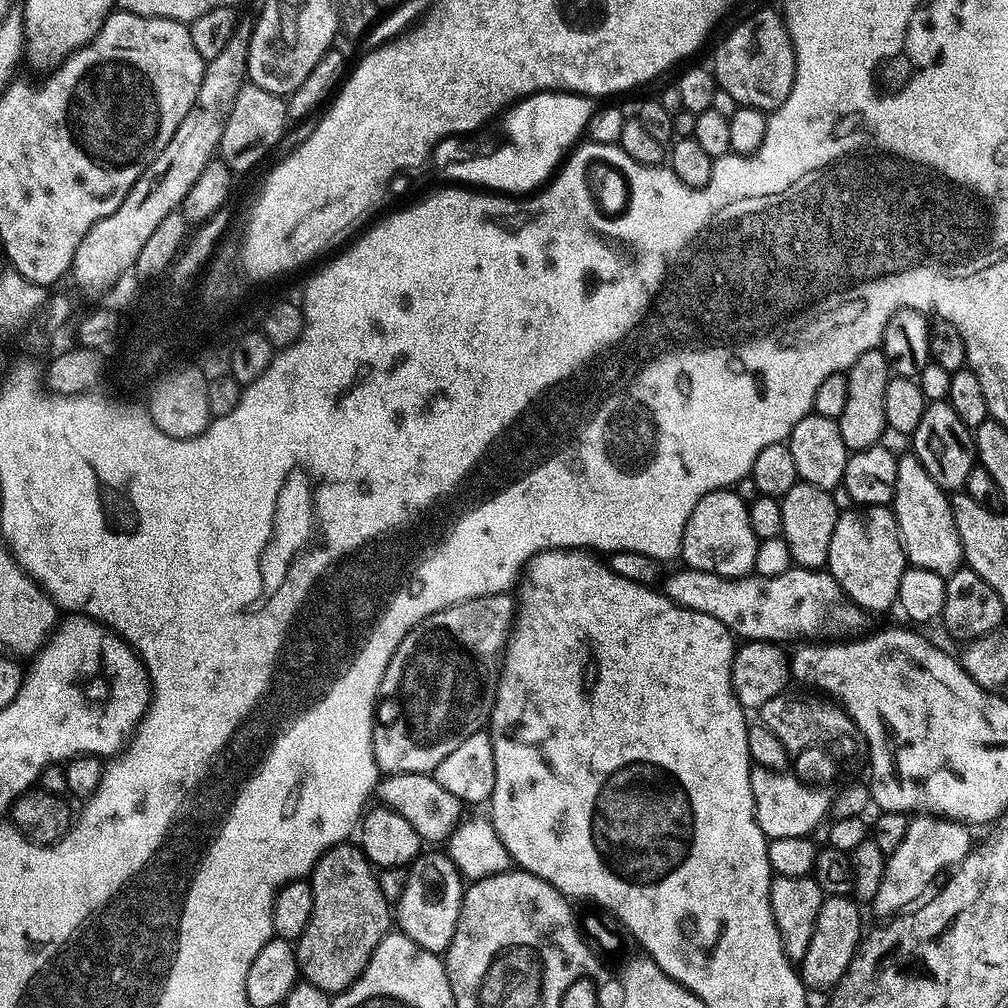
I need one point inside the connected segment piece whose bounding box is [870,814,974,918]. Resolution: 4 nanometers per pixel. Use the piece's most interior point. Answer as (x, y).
(932, 843)

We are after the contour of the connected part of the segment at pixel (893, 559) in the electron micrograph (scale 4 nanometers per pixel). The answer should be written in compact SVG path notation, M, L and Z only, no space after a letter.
M883 504L853 506L841 511L830 538L827 571L850 599L869 614L884 612L897 603L899 583L906 567L900 528L891 507Z

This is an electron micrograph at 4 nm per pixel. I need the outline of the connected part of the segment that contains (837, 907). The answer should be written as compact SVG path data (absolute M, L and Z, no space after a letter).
M828 894L820 901L816 920L812 923L812 932L806 938L804 957L798 967L799 979L804 981L805 989L831 989L852 966L852 958L857 955L860 936L860 908L851 895Z

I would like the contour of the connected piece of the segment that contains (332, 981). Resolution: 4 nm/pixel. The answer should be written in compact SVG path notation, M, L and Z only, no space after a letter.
M353 844L333 845L321 853L320 860L312 867L310 920L294 944L299 975L318 990L329 994L345 992L356 981L368 965L378 942L382 942L394 924L393 909L383 896L373 865Z

